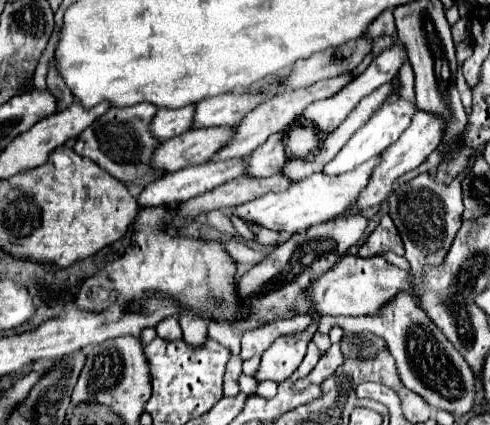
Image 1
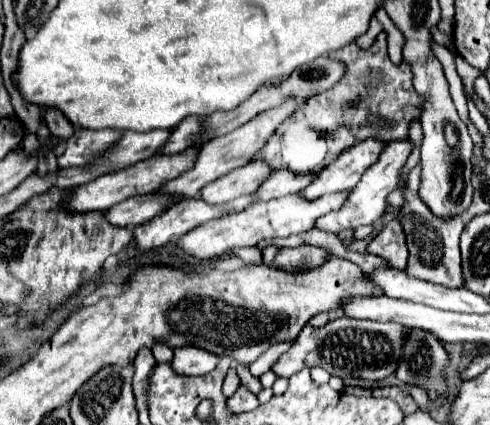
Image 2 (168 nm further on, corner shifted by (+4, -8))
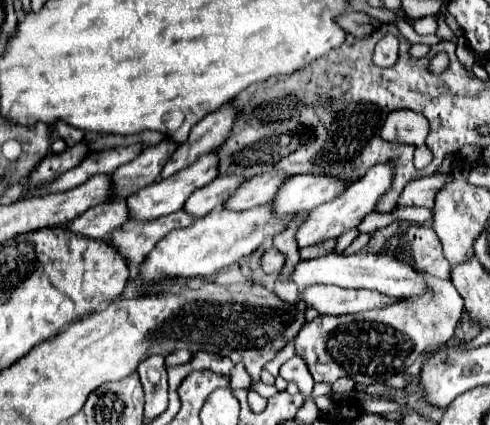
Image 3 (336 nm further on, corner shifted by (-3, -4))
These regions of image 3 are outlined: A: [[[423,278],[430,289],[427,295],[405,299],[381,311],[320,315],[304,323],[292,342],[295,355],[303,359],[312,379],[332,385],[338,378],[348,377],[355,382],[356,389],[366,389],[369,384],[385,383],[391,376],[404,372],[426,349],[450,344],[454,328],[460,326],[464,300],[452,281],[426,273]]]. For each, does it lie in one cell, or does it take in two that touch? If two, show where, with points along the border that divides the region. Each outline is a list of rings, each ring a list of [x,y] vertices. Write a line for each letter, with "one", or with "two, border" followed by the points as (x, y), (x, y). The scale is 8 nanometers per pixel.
A: one

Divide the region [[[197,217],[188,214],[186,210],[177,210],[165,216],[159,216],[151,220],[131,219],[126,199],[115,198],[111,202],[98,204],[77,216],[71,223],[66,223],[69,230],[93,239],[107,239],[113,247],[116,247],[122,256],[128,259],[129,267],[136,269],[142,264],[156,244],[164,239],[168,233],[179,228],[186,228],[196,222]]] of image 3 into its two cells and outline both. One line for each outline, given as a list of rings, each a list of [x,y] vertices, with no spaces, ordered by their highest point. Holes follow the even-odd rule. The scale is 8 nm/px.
[[[115,198],[111,202],[98,204],[66,223],[69,230],[93,239],[107,239],[111,232],[131,219],[126,199]]]
[[[183,209],[151,220],[130,219],[111,232],[107,241],[128,259],[130,268],[136,269],[168,233],[186,228],[196,219]]]

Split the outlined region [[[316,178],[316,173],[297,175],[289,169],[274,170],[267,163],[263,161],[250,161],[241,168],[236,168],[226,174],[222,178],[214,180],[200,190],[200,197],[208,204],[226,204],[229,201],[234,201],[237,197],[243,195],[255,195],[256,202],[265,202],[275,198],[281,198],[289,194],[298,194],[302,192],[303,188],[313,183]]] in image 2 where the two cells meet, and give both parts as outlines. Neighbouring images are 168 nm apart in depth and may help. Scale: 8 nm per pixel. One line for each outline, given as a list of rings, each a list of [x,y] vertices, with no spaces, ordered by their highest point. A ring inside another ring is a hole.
[[[250,161],[200,190],[200,197],[208,204],[226,204],[237,197],[251,195],[269,177],[272,168],[263,161]]]
[[[289,169],[274,170],[262,181],[254,193],[256,202],[265,202],[289,194],[298,194],[303,188],[313,183],[316,173],[297,175]]]

